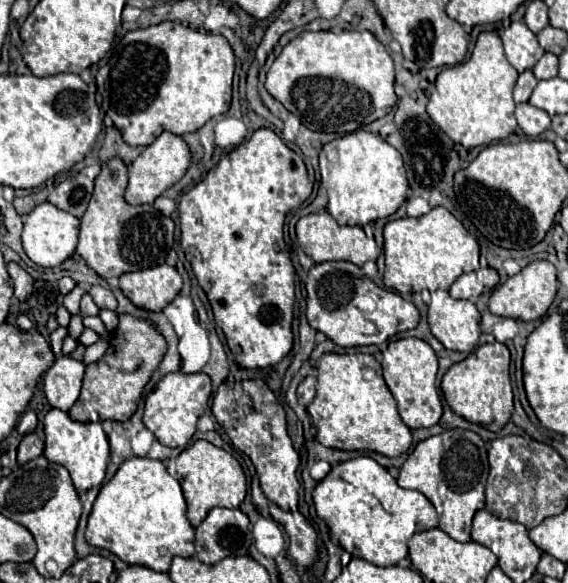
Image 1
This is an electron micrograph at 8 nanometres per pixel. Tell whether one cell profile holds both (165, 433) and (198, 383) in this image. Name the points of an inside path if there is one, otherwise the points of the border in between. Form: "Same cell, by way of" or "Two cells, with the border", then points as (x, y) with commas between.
Same cell, by way of (165, 430), (179, 412), (179, 405)

